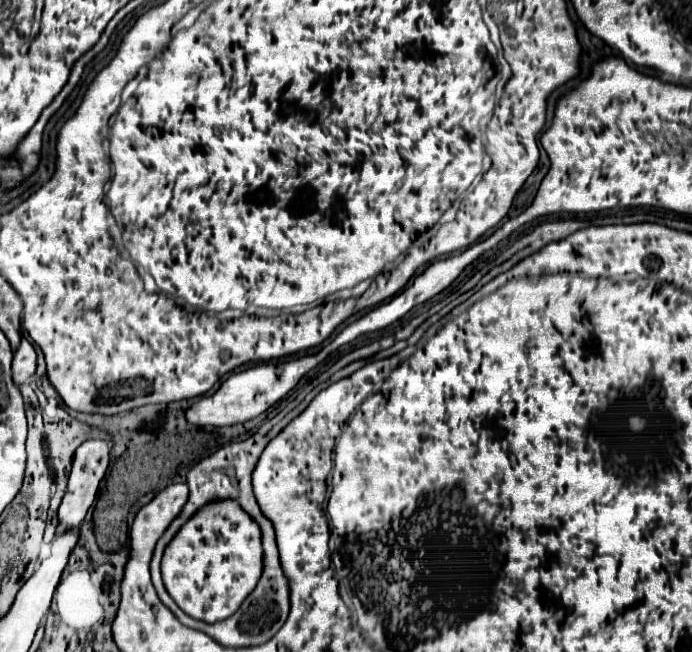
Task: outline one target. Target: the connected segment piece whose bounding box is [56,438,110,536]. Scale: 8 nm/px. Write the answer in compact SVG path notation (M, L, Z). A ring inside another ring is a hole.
M90 438L84 444L78 446L78 450L74 454L74 462L72 462L72 472L70 472L70 478L68 478L68 488L66 488L66 494L64 494L62 504L58 508L58 528L56 528L56 536L62 534L64 530L78 528L82 524L88 508L92 506L92 502L96 498L98 484L100 484L100 480L106 474L108 462L110 462L110 446L108 446L108 442L104 442L104 440L92 440Z

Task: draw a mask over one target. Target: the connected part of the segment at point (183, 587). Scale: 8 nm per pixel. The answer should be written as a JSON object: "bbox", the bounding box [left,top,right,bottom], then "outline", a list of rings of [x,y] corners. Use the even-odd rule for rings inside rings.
{"bbox":[162,498,262,622],"outline":[[[232,498],[204,504],[182,524],[162,556],[162,578],[168,594],[188,616],[202,622],[218,622],[232,616],[252,594],[262,572],[262,530]]]}

